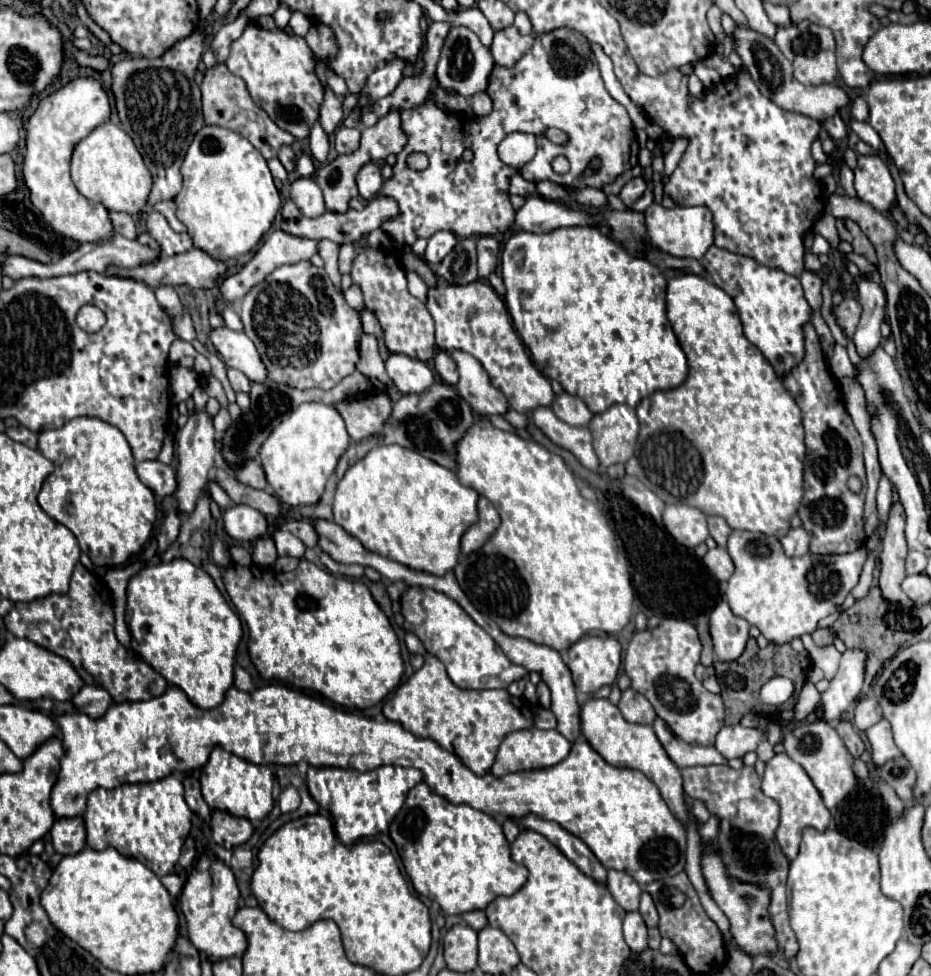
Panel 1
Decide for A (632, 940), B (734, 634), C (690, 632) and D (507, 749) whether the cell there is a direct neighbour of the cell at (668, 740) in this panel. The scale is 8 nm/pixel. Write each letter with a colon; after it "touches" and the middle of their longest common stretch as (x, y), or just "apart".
A: apart
B: apart
C: touches (681, 738)
D: apart

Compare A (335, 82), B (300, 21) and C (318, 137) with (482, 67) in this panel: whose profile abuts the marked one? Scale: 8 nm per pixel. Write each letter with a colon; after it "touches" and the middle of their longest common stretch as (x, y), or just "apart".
A: apart
B: apart
C: apart

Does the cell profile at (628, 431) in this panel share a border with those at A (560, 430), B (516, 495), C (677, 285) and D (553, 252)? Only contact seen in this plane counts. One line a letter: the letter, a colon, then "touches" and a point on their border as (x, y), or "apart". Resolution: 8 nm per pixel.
A: touches (593, 448)
B: apart
C: touches (632, 455)
D: touches (615, 404)

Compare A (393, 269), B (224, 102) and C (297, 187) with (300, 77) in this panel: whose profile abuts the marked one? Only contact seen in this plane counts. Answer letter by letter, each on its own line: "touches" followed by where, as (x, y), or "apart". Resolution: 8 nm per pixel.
A: apart
B: touches (257, 104)
C: apart

